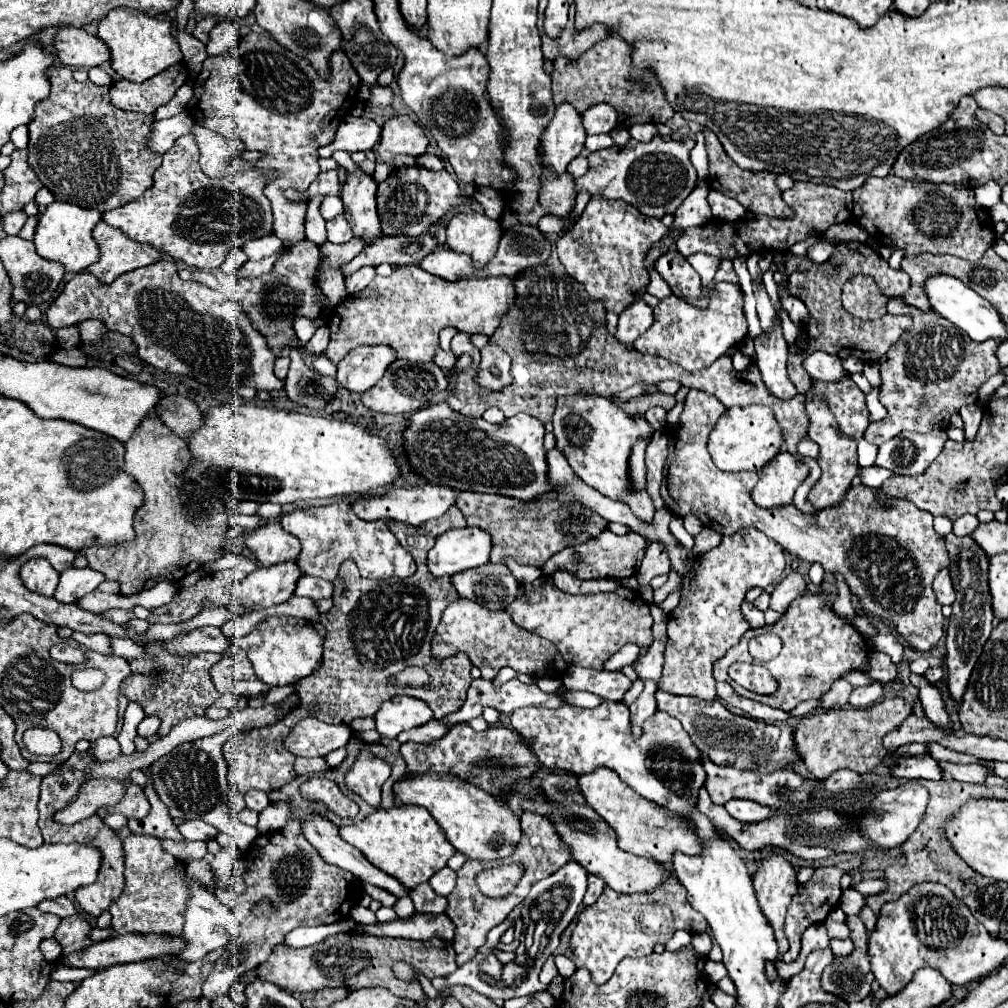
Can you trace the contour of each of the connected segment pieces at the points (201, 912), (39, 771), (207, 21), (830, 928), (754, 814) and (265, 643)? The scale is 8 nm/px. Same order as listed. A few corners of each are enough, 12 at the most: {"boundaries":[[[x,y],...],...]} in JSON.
{"boundaries":[[[191,882],[183,964],[223,948],[239,920]],[[31,762],[27,770],[47,776],[59,768],[53,762]],[[205,16],[195,26],[195,38],[209,40],[211,28],[217,24],[213,16]],[[823,922],[829,938],[849,938],[845,923]],[[735,798],[727,812],[741,822],[761,822],[773,816],[769,806]],[[291,616],[261,622],[237,646],[255,676],[287,686],[313,674],[323,636]]]}

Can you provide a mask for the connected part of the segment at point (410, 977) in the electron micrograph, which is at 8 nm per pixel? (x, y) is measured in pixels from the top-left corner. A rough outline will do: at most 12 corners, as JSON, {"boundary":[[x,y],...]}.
{"boundary":[[395,962],[393,974],[403,982],[415,980],[413,968]]}

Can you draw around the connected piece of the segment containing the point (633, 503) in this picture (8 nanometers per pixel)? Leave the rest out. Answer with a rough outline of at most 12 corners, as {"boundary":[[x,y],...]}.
{"boundary":[[559,396],[557,448],[591,488],[653,520],[651,496],[627,488],[645,418],[601,396]]}

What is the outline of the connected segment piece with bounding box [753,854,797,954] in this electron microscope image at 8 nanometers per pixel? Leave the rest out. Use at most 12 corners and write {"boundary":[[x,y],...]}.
{"boundary":[[773,854],[753,876],[759,908],[789,950],[783,924],[797,890],[795,868]]}

